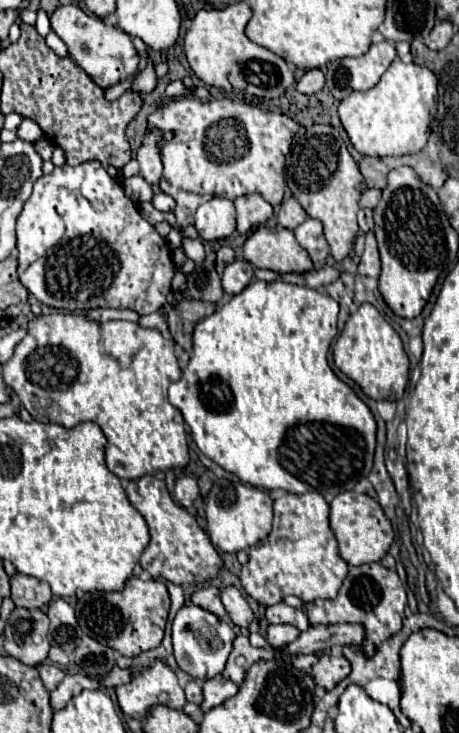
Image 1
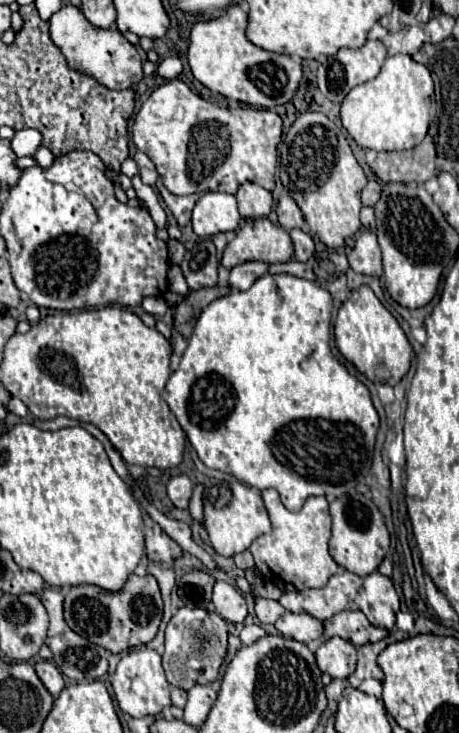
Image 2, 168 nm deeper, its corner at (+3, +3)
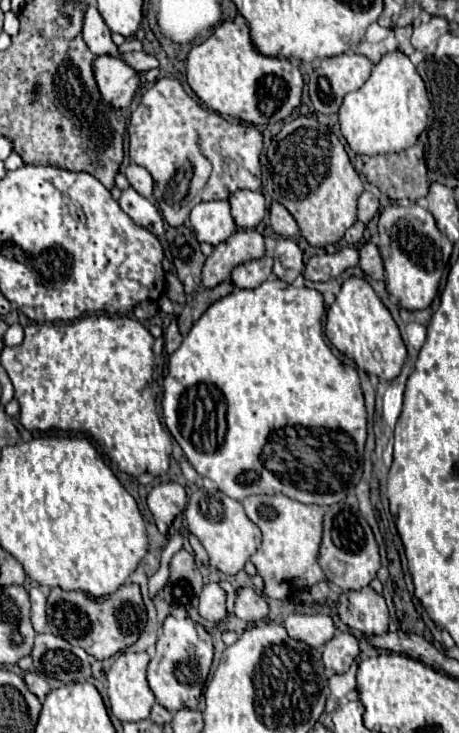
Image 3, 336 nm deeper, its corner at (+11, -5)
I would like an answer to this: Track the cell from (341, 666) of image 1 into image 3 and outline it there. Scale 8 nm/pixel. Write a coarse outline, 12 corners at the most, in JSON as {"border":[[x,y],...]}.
{"border":[[338,633],[324,645],[326,667],[344,673],[358,657],[358,639]]}

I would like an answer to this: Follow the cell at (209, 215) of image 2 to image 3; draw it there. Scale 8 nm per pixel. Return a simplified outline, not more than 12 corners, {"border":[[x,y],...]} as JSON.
{"border":[[202,201],[190,213],[198,241],[226,241],[236,223],[228,201]]}

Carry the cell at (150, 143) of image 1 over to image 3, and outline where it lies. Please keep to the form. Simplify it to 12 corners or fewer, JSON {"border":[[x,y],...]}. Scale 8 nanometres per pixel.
{"border":[[130,163],[130,185],[140,195],[152,195],[152,177],[144,167]]}

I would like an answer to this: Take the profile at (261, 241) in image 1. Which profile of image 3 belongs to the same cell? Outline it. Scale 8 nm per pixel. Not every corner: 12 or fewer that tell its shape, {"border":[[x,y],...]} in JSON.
{"border":[[238,229],[214,247],[202,285],[226,281],[240,263],[264,257],[264,237]]}

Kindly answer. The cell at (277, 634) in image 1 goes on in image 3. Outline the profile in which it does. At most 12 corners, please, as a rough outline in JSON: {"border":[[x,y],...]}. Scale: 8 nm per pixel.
{"border":[[292,613],[284,627],[292,639],[316,649],[336,633],[326,613]]}

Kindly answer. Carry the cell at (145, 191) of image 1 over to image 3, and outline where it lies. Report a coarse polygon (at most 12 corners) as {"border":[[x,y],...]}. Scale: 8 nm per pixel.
{"border":[[132,187],[120,207],[138,225],[159,237],[163,219],[154,203]]}

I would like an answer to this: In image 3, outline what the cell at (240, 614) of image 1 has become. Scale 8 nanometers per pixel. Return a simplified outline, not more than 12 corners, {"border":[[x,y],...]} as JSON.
{"border":[[218,583],[204,585],[198,613],[210,623],[226,617],[226,593]]}

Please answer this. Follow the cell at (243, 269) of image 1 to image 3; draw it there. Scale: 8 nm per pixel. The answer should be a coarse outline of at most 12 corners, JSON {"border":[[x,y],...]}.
{"border":[[264,255],[238,265],[232,283],[254,289],[272,273],[272,257]]}

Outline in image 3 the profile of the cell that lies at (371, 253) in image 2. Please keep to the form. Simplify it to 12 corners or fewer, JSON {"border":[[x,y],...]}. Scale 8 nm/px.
{"border":[[374,243],[360,247],[360,269],[384,279],[382,255]]}

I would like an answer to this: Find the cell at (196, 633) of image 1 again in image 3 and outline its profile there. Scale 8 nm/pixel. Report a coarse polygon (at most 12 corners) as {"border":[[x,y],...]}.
{"border":[[168,615],[148,685],[170,713],[196,709],[214,645]]}

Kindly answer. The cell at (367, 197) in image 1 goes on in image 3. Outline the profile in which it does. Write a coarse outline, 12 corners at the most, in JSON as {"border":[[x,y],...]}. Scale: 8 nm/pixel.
{"border":[[364,191],[358,199],[358,221],[368,225],[380,209],[378,197]]}

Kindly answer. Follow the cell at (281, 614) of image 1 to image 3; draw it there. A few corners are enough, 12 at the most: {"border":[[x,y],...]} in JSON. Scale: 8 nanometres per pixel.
{"border":[[240,587],[234,613],[248,623],[266,619],[268,603]]}

